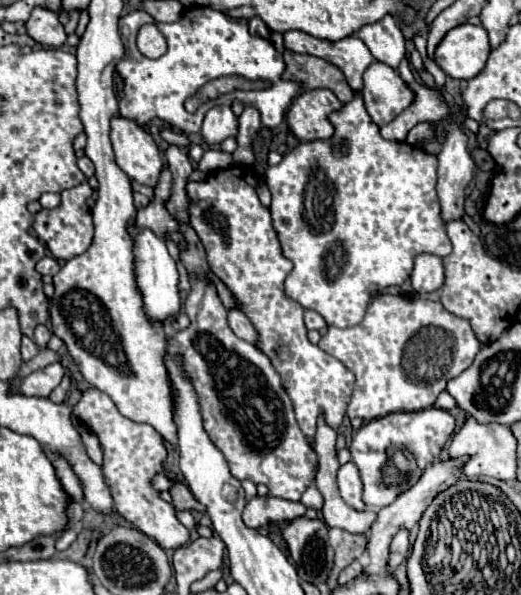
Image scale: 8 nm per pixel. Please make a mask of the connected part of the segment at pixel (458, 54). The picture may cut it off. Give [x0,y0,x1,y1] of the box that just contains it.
[434,23,488,79]

